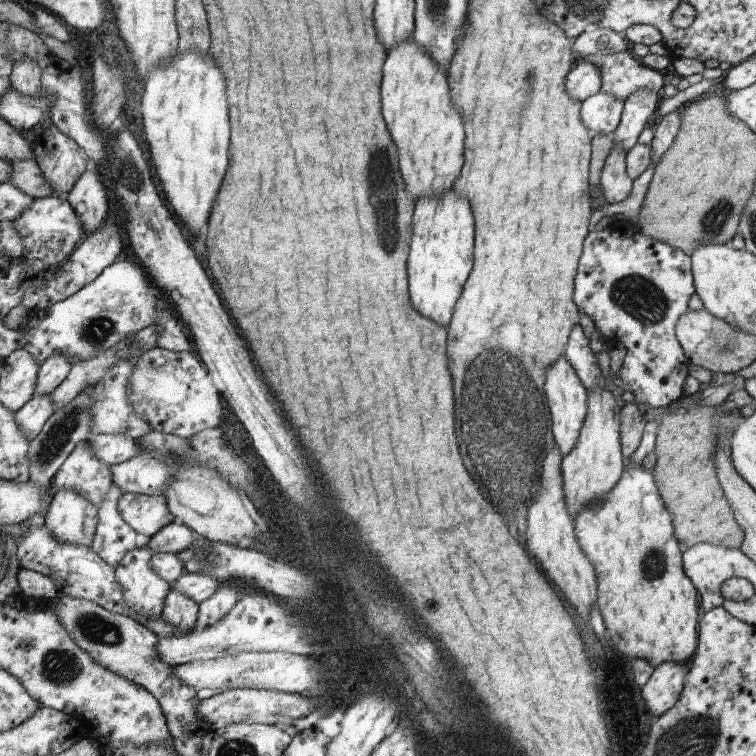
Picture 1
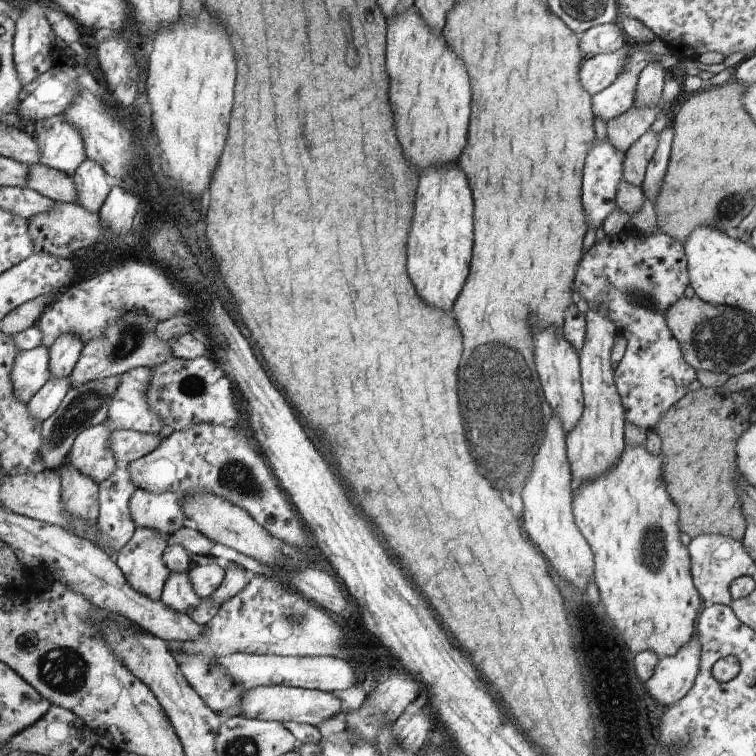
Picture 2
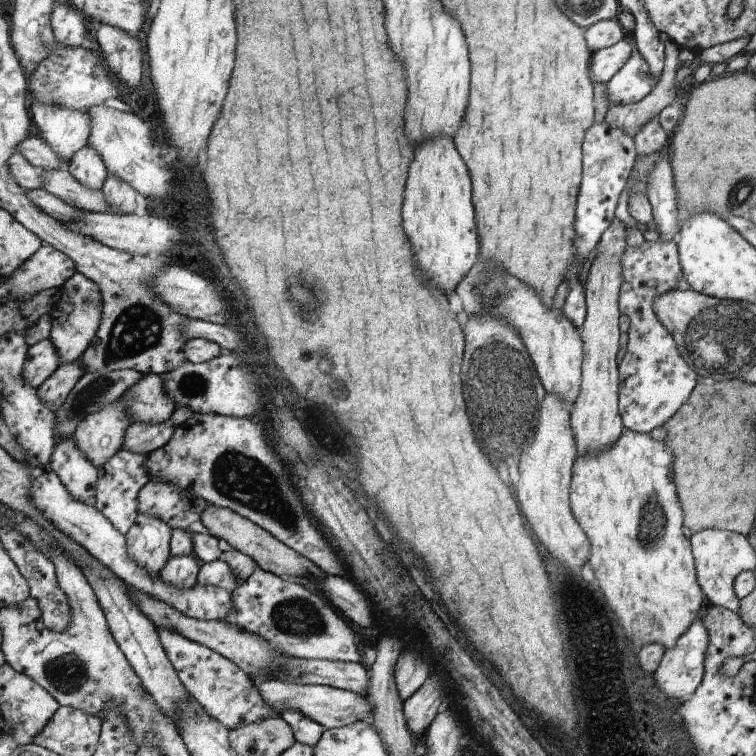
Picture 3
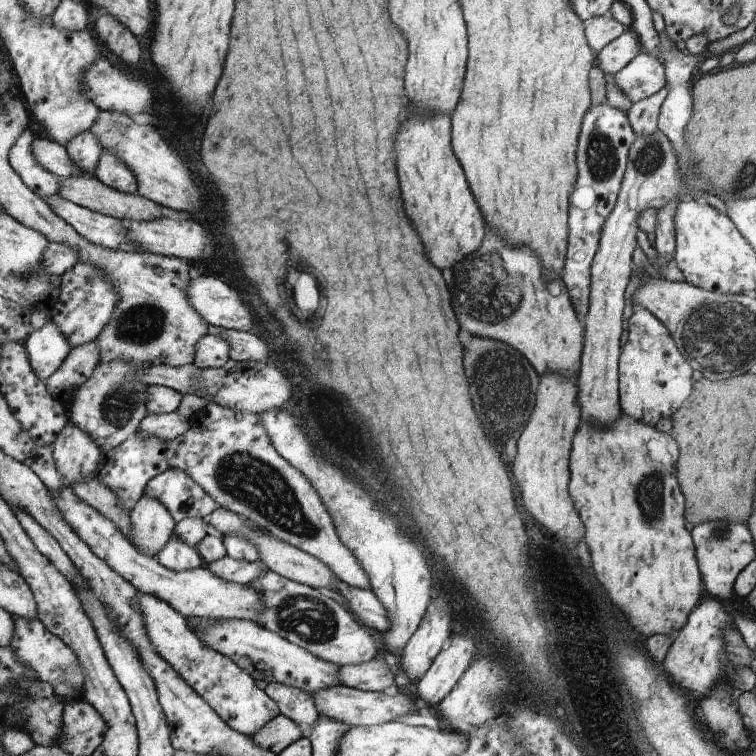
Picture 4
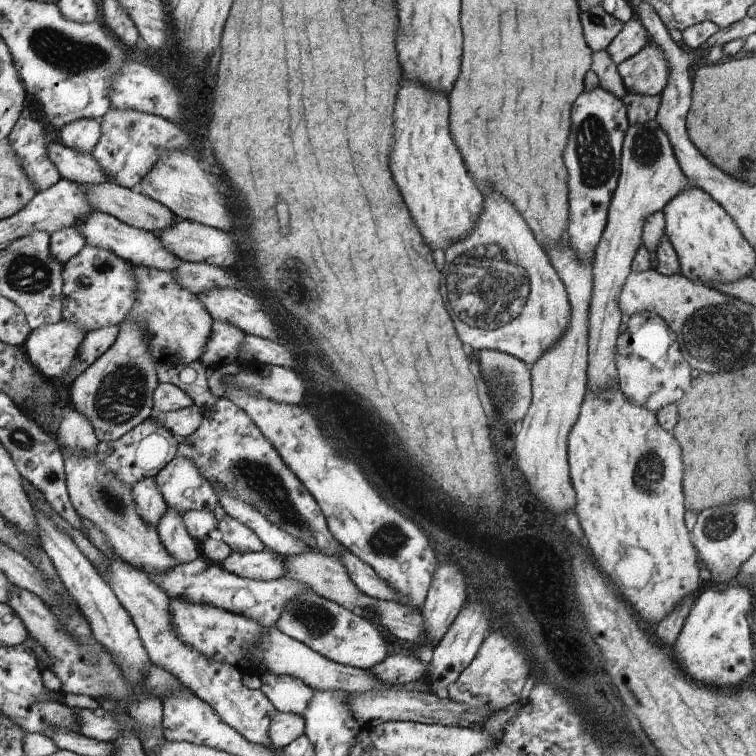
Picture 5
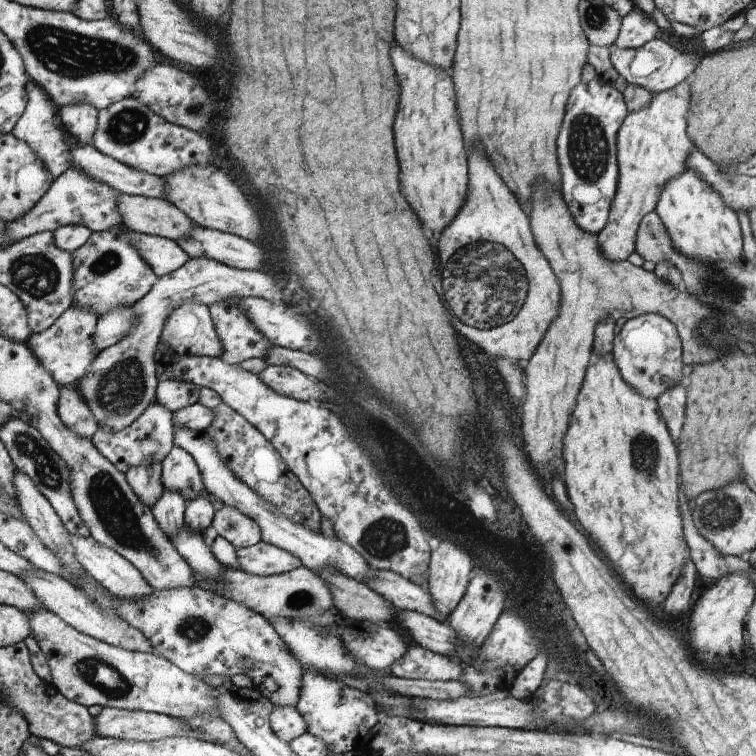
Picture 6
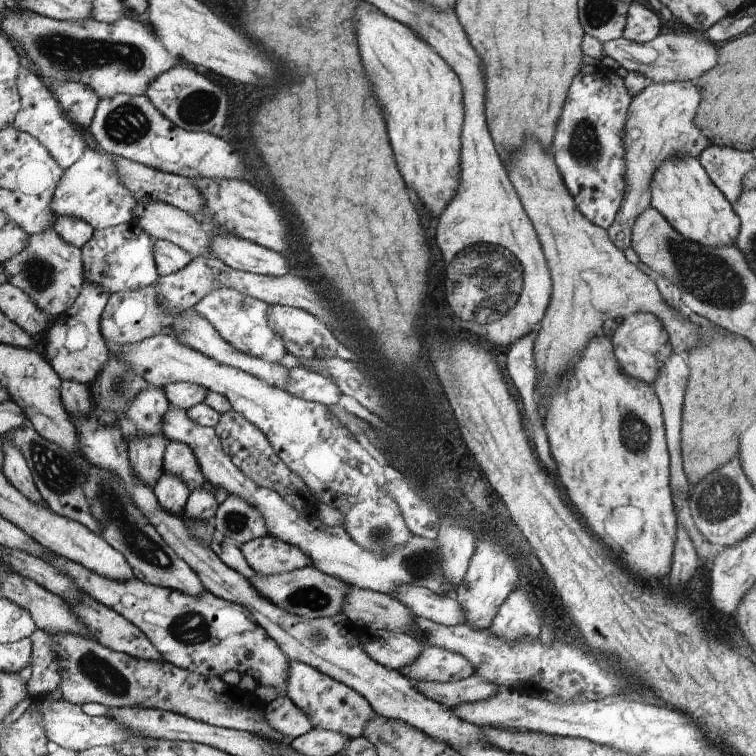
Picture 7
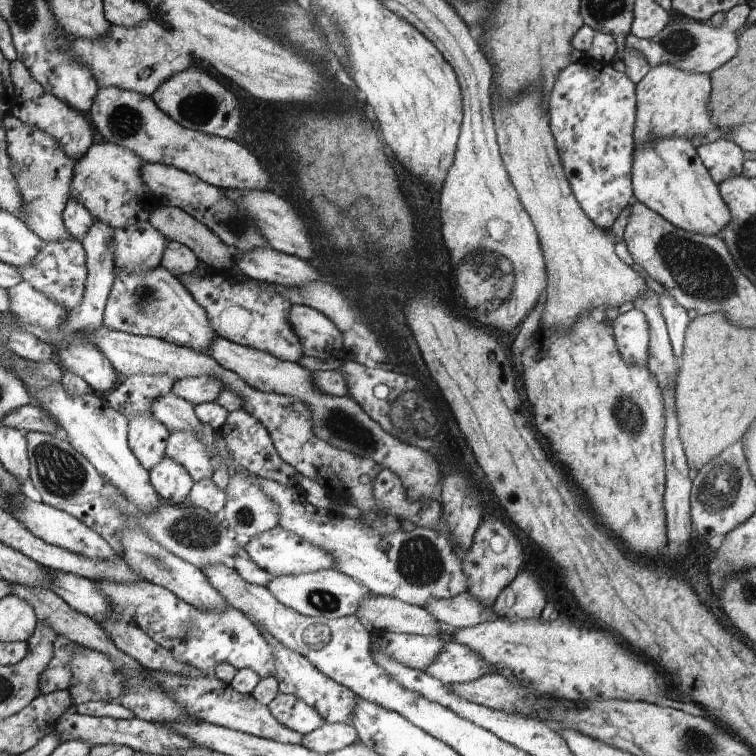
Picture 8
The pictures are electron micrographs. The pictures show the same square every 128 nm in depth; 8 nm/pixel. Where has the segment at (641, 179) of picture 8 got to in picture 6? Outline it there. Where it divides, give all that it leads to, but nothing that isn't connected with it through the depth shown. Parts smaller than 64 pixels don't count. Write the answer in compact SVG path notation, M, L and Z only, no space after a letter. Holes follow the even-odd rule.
M686 168L684 174L672 178L664 188L655 211L663 220L672 242L675 243L675 249L680 254L696 260L706 260L708 264L718 260L738 262L744 259L742 232L735 210L712 190L711 183L704 182L694 170Z

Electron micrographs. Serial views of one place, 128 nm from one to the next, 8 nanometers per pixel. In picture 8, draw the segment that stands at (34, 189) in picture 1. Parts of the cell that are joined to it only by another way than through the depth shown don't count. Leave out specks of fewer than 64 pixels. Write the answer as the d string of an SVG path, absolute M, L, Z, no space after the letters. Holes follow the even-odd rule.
M161 204L153 210L148 222L169 241L191 247L205 265L220 271L234 265L235 251L181 208Z

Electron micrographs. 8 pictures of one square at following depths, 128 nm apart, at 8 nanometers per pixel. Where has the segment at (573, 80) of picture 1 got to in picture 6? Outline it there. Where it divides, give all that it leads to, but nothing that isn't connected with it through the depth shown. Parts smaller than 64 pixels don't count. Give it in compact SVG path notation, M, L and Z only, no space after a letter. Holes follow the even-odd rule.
M635 8L628 16L621 18L621 27L614 46L622 50L640 48L658 37L661 31L646 14Z

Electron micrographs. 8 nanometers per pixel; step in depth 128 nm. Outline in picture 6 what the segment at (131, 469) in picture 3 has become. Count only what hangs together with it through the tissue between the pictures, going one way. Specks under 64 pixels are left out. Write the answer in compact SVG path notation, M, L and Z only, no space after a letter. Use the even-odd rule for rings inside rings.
M154 402L142 417L120 432L106 432L98 429L92 441L115 466L126 475L130 468L147 467L154 462L162 462L175 445L174 413Z

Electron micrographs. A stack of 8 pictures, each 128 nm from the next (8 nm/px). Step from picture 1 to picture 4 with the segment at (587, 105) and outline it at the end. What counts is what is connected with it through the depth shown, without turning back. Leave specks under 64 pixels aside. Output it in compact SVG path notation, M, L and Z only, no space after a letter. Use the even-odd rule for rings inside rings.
M641 50L614 75L614 80L616 88L635 103L650 98L667 86L666 67L660 58Z

